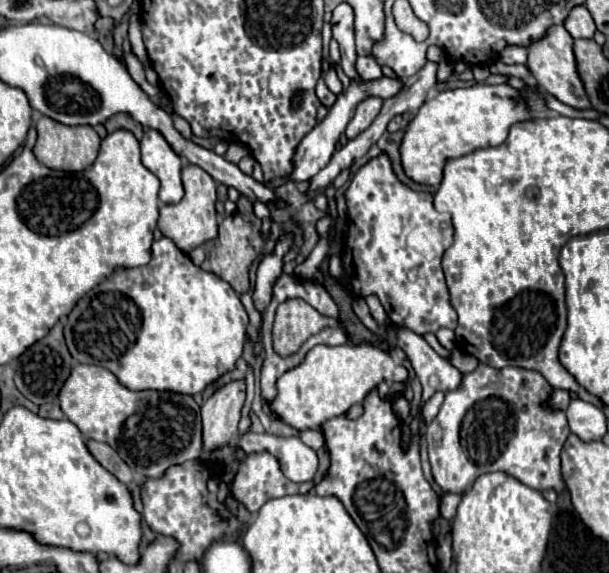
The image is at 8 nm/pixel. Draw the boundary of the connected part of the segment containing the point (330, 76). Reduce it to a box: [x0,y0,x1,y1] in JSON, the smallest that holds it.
[325,63,341,95]

